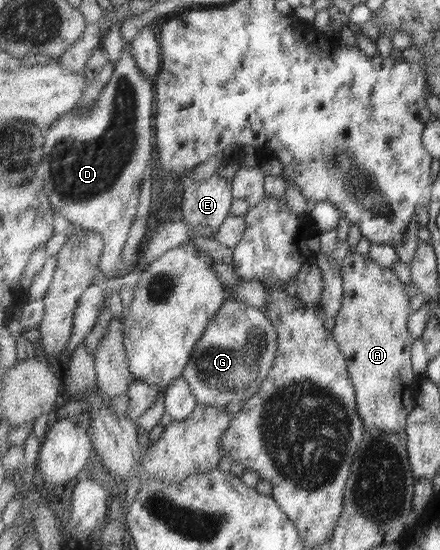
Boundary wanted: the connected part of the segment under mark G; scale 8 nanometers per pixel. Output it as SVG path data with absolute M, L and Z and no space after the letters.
M230 299L210 319L183 372L199 404L226 407L232 401L252 398L265 383L279 357L279 334L262 309Z

